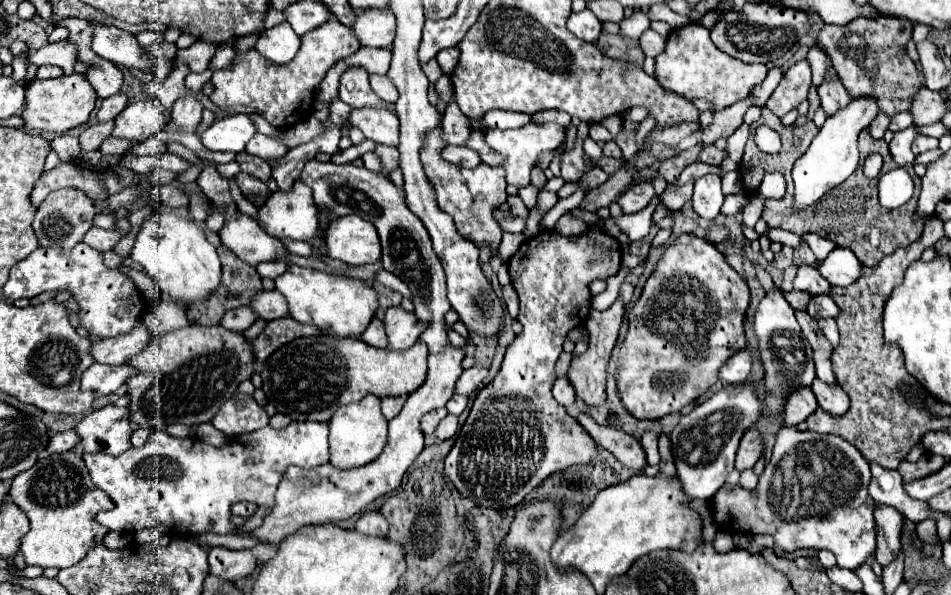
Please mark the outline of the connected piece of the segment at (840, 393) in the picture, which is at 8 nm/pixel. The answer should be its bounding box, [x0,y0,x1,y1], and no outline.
[812,378,850,416]

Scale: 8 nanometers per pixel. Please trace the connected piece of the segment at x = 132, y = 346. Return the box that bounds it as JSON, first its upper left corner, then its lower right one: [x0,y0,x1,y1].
[90,324,152,366]

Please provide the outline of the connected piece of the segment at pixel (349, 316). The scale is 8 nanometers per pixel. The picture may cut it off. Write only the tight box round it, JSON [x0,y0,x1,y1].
[276,266,378,338]

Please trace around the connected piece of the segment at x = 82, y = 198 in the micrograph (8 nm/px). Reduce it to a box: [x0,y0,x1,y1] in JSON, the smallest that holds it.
[32,188,96,248]

